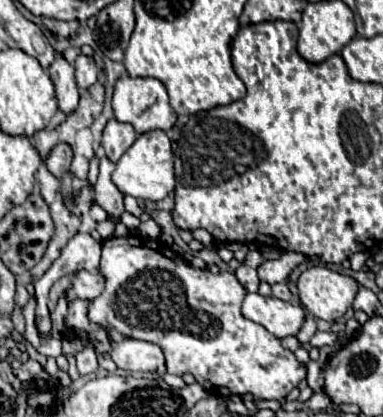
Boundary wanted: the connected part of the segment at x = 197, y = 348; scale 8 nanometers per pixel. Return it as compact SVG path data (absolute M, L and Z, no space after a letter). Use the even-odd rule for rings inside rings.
M134 234L124 238L108 238L102 242L100 272L106 278L106 290L102 296L92 300L90 312L104 310L106 324L114 330L114 334L158 344L164 350L168 372L178 376L186 372L192 374L208 394L252 394L256 398L280 400L306 378L306 366L296 360L294 352L286 350L276 336L264 332L264 328L240 314L246 290L232 272L212 274L210 270L194 268L164 242Z

